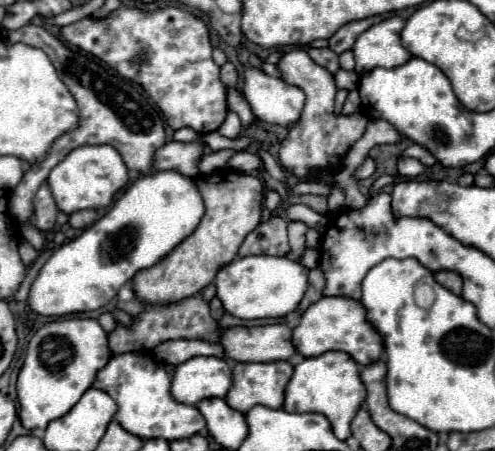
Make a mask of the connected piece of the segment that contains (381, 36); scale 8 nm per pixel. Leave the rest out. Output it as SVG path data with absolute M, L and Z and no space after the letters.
M399 16L387 18L363 34L357 36L353 54L355 54L355 72L359 76L369 74L373 68L397 68L405 64L411 54L401 46L399 34L403 30L403 20Z

